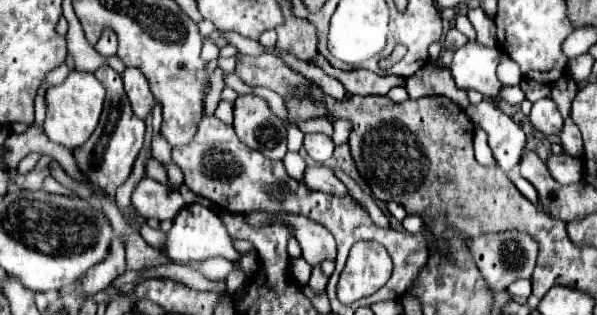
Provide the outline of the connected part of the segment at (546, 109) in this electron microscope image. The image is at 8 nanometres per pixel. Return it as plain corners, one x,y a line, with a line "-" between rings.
543,98
543,100
535,102
533,110
529,114
529,120
543,134
559,134
563,128
563,116
559,114
559,110
551,98

